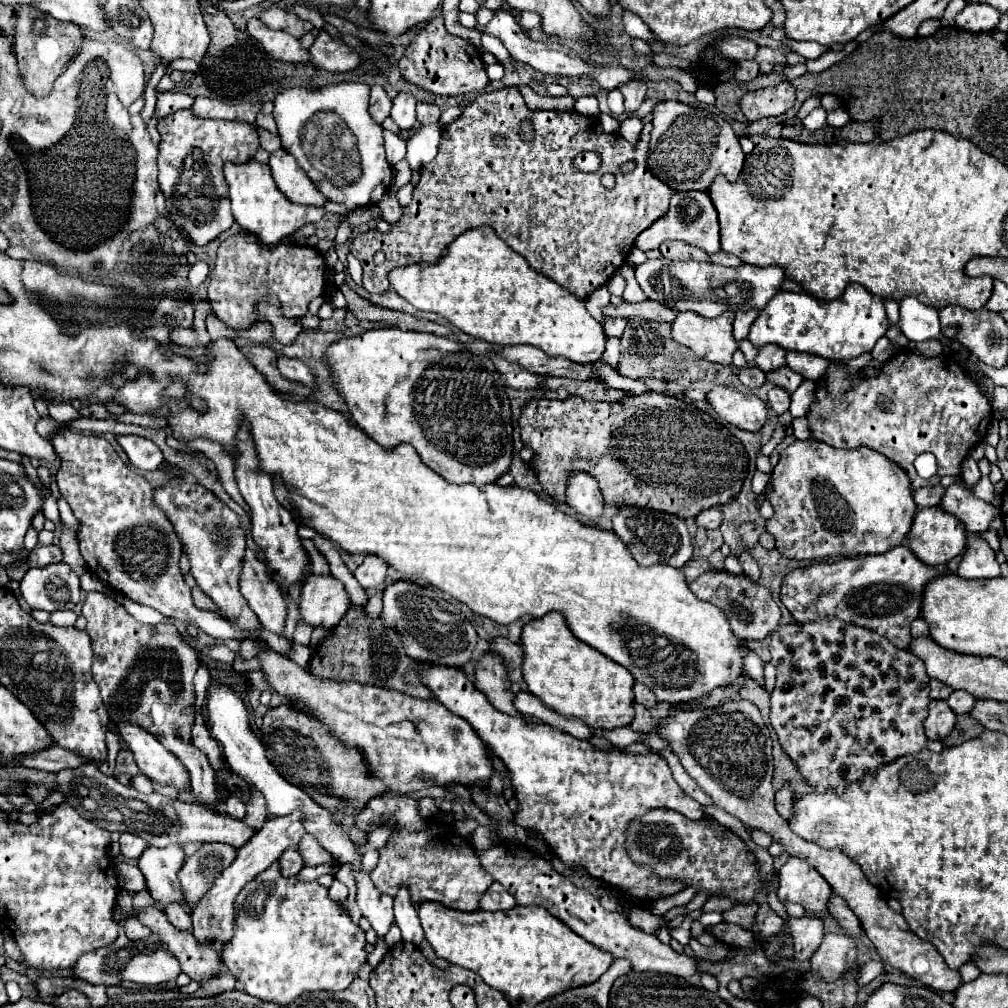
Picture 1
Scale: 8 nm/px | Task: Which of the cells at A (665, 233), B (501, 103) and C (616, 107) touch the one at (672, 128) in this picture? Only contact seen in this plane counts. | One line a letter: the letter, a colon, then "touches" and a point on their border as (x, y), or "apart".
A: touches (691, 190)
B: touches (648, 166)
C: apart

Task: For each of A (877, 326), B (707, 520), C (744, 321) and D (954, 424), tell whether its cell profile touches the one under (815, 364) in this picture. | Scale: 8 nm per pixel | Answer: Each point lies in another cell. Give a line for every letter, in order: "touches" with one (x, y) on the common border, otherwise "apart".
A: touches (809, 353)
B: apart
C: apart
D: touches (824, 372)

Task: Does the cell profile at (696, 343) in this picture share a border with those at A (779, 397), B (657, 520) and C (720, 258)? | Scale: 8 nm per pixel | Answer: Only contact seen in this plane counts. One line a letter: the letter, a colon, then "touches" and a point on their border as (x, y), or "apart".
A: apart
B: apart
C: apart

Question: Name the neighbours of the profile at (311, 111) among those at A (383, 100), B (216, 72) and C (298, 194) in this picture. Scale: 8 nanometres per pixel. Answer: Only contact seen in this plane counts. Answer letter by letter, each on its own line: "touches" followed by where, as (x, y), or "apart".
A: touches (368, 106)
B: touches (306, 87)
C: touches (305, 173)

